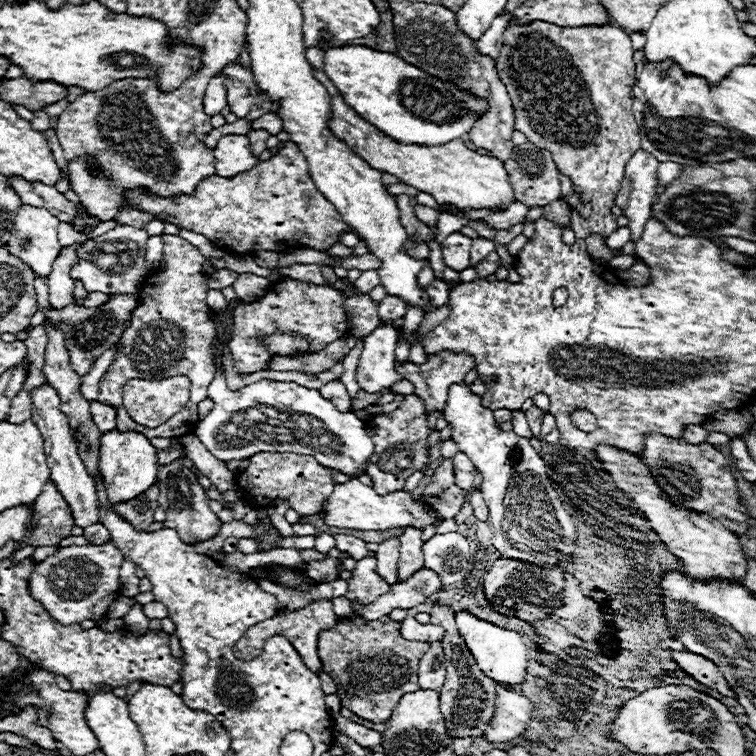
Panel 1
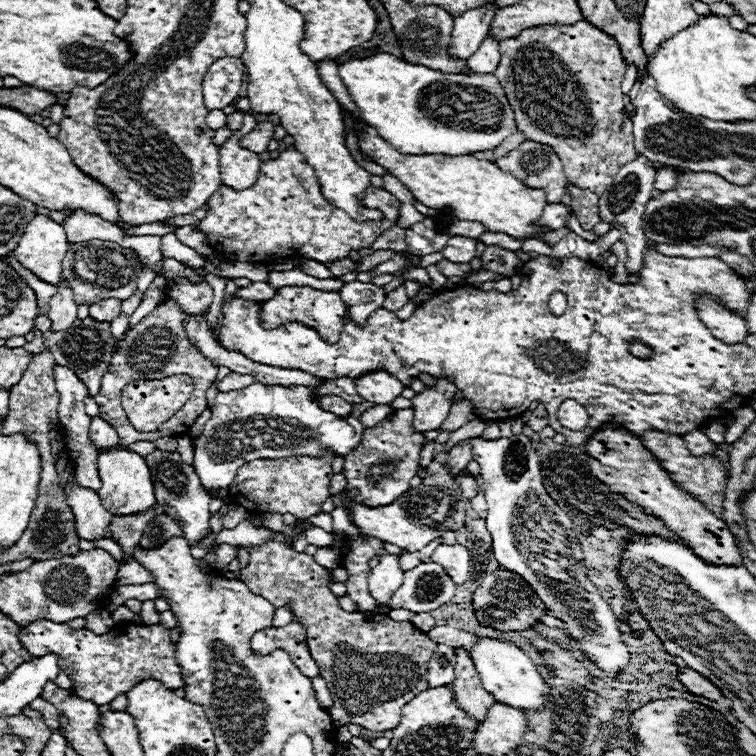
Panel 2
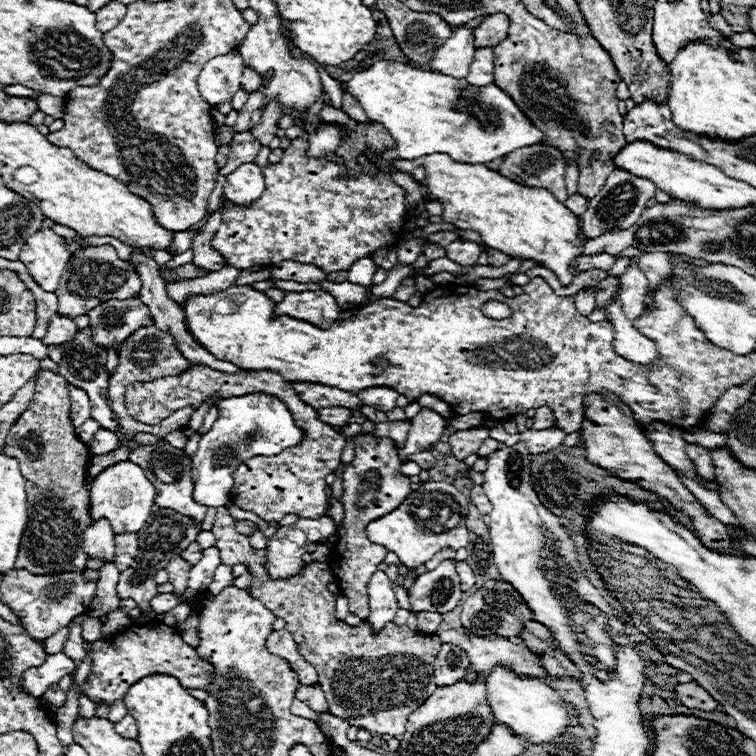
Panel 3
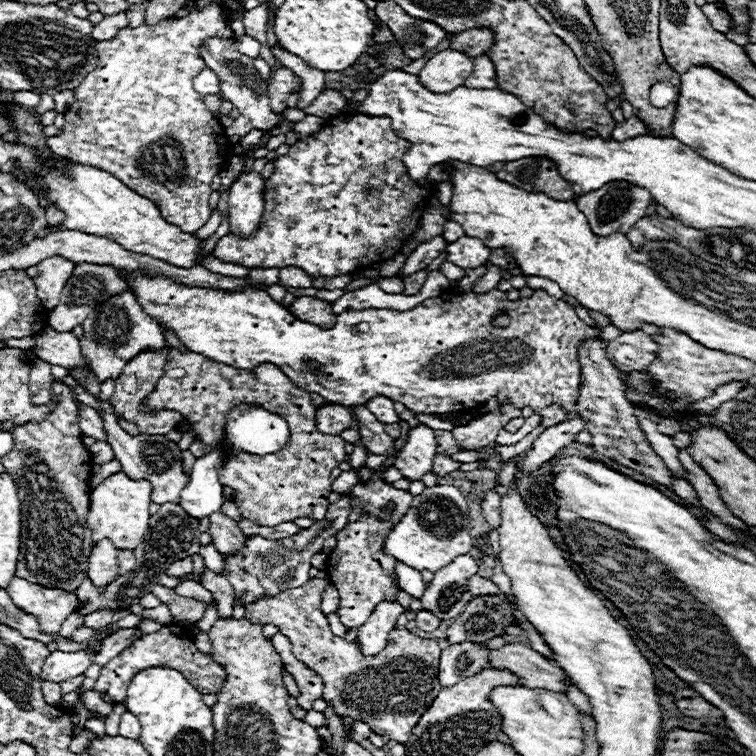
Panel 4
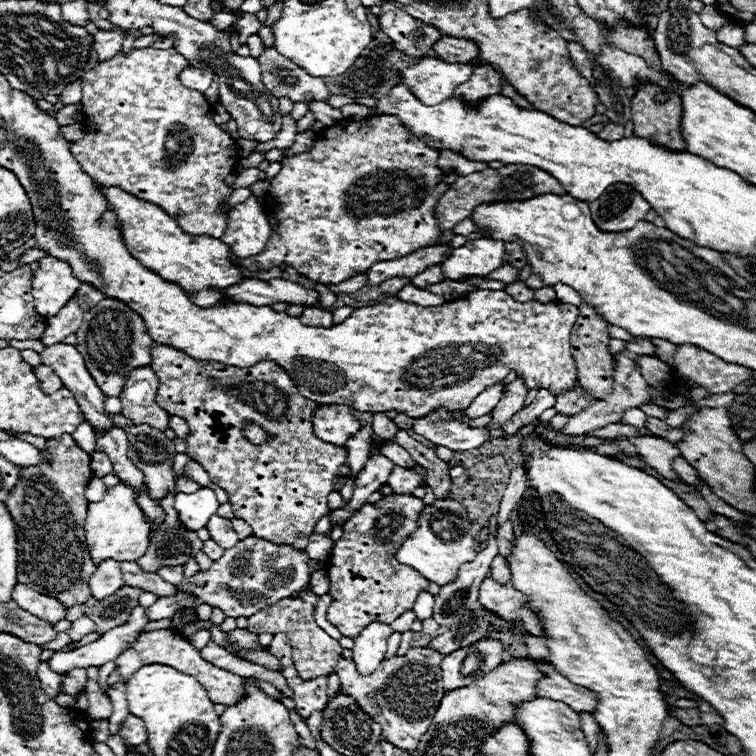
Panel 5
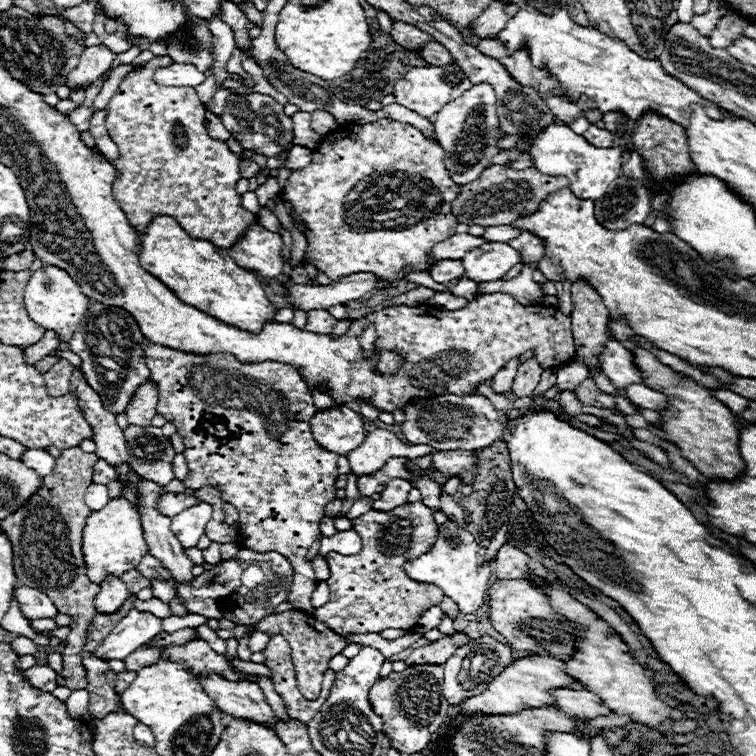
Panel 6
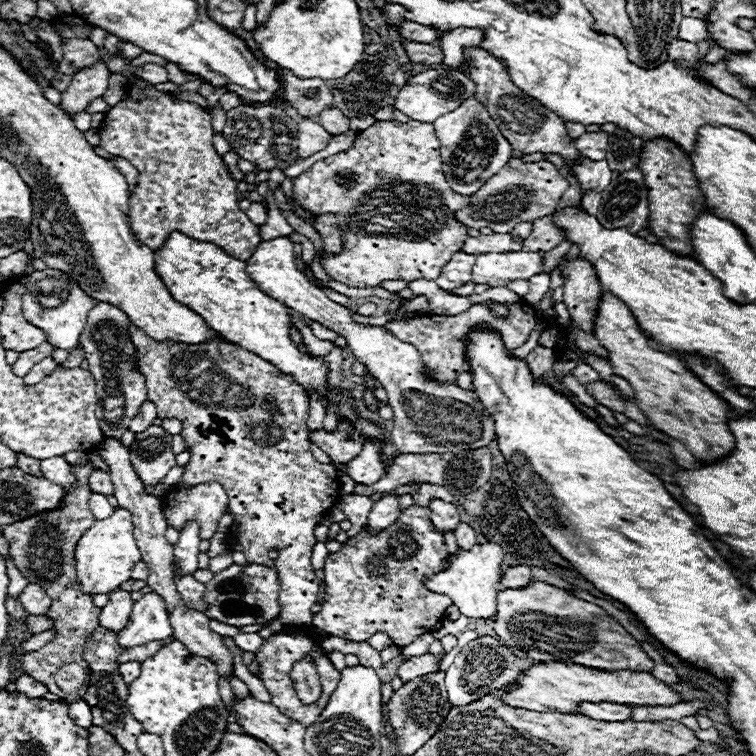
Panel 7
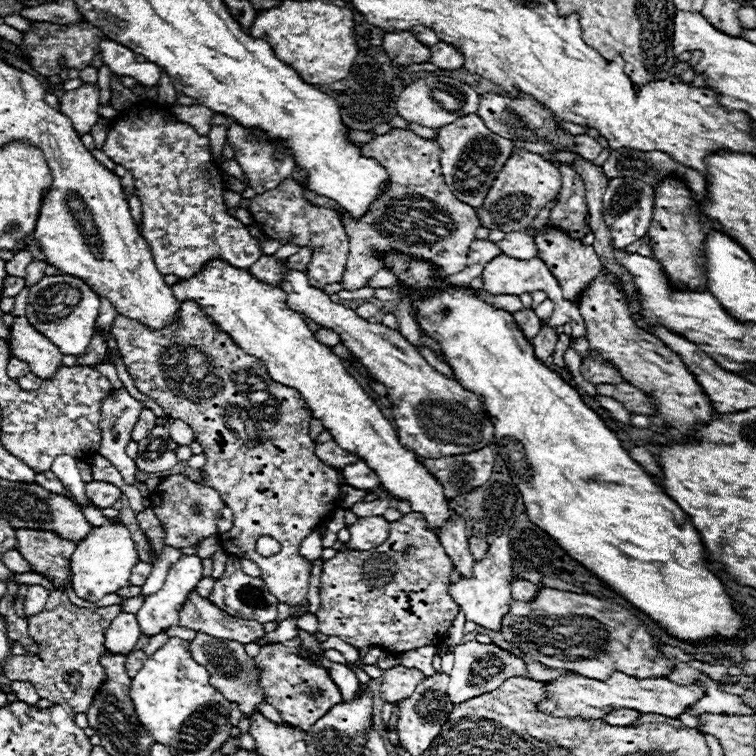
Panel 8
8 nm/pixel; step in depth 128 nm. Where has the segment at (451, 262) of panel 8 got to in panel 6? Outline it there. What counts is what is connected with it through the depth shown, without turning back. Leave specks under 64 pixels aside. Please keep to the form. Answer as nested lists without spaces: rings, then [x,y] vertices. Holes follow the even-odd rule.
[[[378,120],[372,124],[352,124],[346,122],[342,124],[338,130],[332,130],[324,136],[324,140],[320,142],[320,146],[312,152],[312,162],[302,168],[302,170],[292,170],[284,188],[282,188],[282,200],[292,204],[294,210],[294,224],[296,228],[306,236],[308,240],[308,248],[304,252],[304,260],[302,264],[310,262],[312,266],[316,266],[320,272],[324,272],[328,278],[338,280],[344,278],[348,274],[356,274],[356,272],[374,272],[380,274],[382,278],[400,278],[400,270],[408,264],[414,272],[422,272],[422,270],[430,270],[428,266],[428,250],[436,244],[436,242],[444,242],[444,238],[450,238],[452,234],[456,234],[456,218],[450,214],[450,204],[452,198],[456,198],[458,194],[458,186],[448,178],[448,172],[444,168],[444,150],[440,144],[436,144],[434,140],[428,140],[418,128],[414,128],[412,124],[404,124],[404,122],[396,122],[396,120]]]

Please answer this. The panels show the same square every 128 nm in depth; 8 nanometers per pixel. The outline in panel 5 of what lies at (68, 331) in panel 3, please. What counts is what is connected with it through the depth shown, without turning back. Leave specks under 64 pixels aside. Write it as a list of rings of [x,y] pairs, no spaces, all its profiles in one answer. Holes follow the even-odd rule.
[[[58,342],[52,346],[44,346],[40,358],[42,364],[56,370],[62,384],[72,390],[84,418],[92,424],[92,428],[104,430],[114,426],[104,412],[104,392],[92,380],[82,354],[72,344]]]

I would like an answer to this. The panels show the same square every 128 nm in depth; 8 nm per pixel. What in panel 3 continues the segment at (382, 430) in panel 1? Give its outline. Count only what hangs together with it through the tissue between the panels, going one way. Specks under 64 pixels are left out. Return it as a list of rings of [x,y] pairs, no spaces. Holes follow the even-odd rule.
[[[360,432],[354,438],[354,460],[344,464],[342,472],[342,504],[344,504],[344,524],[337,529],[336,542],[333,553],[330,554],[330,566],[334,576],[338,578],[338,586],[342,594],[348,596],[350,600],[350,612],[360,616],[362,620],[368,618],[370,606],[368,606],[368,580],[376,572],[378,564],[386,556],[386,548],[380,544],[374,544],[368,540],[364,528],[372,518],[380,518],[388,512],[392,512],[408,494],[412,492],[410,488],[410,478],[400,472],[402,460],[398,456],[398,450],[394,446],[394,440],[390,438],[376,438],[370,432]]]

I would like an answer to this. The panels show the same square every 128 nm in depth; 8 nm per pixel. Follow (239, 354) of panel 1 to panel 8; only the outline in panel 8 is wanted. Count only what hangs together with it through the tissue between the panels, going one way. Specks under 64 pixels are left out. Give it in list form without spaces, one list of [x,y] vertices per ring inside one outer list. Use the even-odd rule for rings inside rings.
[[[326,328],[318,330],[318,332],[316,332],[316,338],[318,338],[324,346],[336,346],[336,344],[340,342],[340,336],[338,336],[334,330],[326,330]]]

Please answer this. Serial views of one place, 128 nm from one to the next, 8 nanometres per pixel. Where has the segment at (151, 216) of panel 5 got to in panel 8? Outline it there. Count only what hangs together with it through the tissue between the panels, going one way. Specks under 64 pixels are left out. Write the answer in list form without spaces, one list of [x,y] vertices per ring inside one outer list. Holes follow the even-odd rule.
[[[210,260],[198,274],[178,278],[178,282],[170,288],[176,300],[192,300],[200,304],[202,312],[210,316],[236,346],[240,346],[246,354],[260,358],[272,380],[296,388],[308,402],[314,418],[324,424],[332,438],[346,450],[352,450],[366,460],[380,478],[380,484],[396,498],[408,500],[412,510],[424,514],[424,518],[428,518],[428,526],[438,532],[438,528],[450,518],[450,504],[444,496],[444,488],[424,466],[420,466],[412,450],[404,450],[404,446],[400,446],[396,430],[368,398],[362,386],[348,374],[342,358],[332,354],[330,348],[314,338],[314,332],[306,326],[304,316],[284,304],[286,294],[280,288],[258,282],[248,270],[236,268],[224,260]]]

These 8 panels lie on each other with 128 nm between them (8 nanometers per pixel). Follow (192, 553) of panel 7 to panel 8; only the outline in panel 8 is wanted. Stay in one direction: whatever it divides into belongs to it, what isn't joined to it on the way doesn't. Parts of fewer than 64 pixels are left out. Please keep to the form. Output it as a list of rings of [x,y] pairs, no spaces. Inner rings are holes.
[[[184,554],[184,556],[172,566],[172,570],[168,572],[166,582],[164,582],[162,588],[160,588],[156,594],[148,596],[146,602],[140,606],[140,610],[136,612],[136,618],[138,618],[138,624],[140,624],[140,632],[142,632],[142,634],[148,634],[148,636],[156,636],[156,634],[160,634],[162,630],[166,630],[168,636],[176,636],[176,638],[182,638],[182,640],[192,640],[196,631],[188,630],[188,628],[184,628],[184,626],[178,624],[178,606],[186,600],[188,590],[196,588],[198,580],[200,580],[202,576],[204,576],[204,574],[202,574],[200,558],[198,558],[196,554],[192,554],[192,556]]]

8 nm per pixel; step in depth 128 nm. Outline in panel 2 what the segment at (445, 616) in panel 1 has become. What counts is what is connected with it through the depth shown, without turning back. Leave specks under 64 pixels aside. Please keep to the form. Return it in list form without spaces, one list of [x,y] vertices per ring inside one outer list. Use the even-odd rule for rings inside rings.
[[[456,648],[454,682],[450,684],[450,688],[454,692],[456,706],[464,710],[470,718],[484,722],[488,708],[494,704],[494,696],[482,688],[474,662],[464,648]]]

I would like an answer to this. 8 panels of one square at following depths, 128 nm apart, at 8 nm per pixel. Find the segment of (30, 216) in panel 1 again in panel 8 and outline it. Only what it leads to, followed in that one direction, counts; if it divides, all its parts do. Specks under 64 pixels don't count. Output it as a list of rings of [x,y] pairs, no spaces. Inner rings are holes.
[[[62,274],[62,276],[44,276],[40,278],[28,294],[26,316],[28,322],[48,336],[62,354],[84,354],[86,346],[94,336],[94,322],[100,310],[100,298],[84,284],[80,278]]]

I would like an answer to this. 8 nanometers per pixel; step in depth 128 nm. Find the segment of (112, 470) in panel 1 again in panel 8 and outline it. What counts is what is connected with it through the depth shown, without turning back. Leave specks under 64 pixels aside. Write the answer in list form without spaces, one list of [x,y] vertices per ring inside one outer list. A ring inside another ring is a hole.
[[[112,518],[112,522],[94,526],[92,532],[82,542],[76,544],[70,562],[72,588],[82,600],[98,602],[102,596],[110,592],[118,592],[120,588],[130,584],[130,574],[136,562],[140,562],[140,558],[130,530],[118,518]]]

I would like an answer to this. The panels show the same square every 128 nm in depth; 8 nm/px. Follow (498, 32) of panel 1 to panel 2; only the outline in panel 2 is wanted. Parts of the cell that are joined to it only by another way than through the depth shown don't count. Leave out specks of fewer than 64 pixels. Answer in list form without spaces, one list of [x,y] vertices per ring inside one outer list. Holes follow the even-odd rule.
[[[486,36],[478,50],[468,58],[468,66],[476,74],[494,72],[500,62],[500,44],[494,36]]]

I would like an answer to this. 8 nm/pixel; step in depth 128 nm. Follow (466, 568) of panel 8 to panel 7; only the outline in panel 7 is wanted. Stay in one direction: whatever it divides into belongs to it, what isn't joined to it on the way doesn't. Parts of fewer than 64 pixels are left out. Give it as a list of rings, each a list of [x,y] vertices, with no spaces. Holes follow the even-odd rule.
[[[432,498],[428,508],[432,510],[432,512],[430,512],[430,518],[432,518],[434,526],[436,526],[442,534],[448,532],[448,530],[452,530],[452,532],[456,530],[458,522],[460,522],[460,514],[458,514],[458,510],[456,510],[452,504],[442,502],[442,500],[438,500],[438,498]]]

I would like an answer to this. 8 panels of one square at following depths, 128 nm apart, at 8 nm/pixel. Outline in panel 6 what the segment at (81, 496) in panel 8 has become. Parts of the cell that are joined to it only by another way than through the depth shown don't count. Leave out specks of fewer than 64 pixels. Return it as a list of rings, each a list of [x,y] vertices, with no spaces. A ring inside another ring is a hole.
[[[26,448],[24,456],[22,456],[22,464],[28,466],[30,470],[34,470],[36,474],[44,476],[52,472],[54,466],[54,458],[46,452],[46,450],[36,450],[36,448]],[[92,483],[85,494],[85,502],[90,510],[100,510],[108,504],[108,490],[102,484]]]

